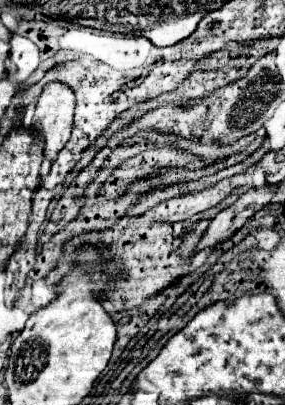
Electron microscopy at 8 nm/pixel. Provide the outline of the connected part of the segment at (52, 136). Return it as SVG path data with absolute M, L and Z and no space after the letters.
M53 81L43 87L39 103L35 107L33 129L45 137L45 155L53 161L57 153L65 147L73 125L75 97L69 85Z

